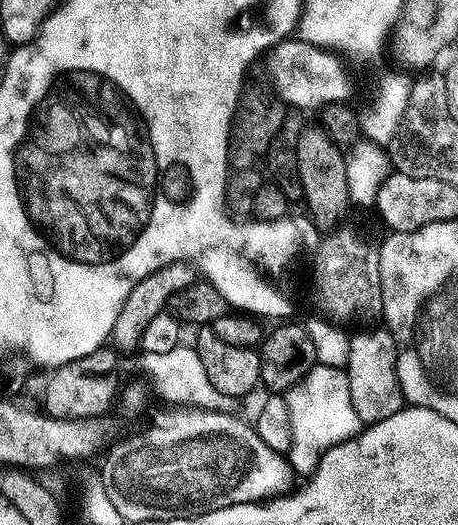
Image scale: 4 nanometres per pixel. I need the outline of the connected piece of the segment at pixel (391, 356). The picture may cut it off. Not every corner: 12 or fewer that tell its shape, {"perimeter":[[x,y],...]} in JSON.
{"perimeter":[[388,331],[350,339],[351,406],[365,426],[403,407]]}

